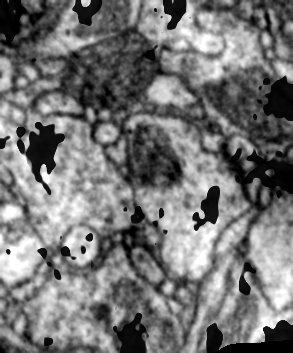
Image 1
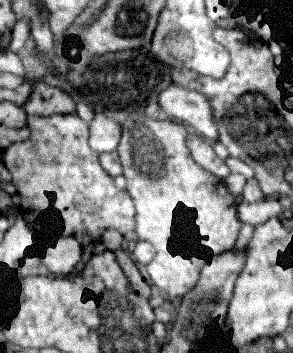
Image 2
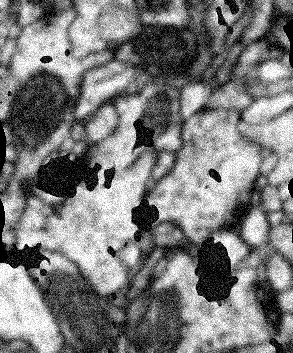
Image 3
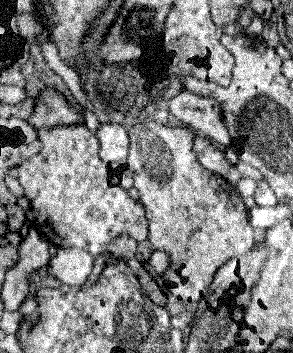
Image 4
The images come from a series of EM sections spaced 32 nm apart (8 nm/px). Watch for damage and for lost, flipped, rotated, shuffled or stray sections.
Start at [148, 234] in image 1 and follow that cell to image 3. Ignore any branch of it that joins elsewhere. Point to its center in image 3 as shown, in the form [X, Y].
[129, 254]

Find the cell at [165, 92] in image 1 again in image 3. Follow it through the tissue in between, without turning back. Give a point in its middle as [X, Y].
[100, 84]

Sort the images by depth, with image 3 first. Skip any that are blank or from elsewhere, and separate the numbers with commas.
3, 4, 2, 1

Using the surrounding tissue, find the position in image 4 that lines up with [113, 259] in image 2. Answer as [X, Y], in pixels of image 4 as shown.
[128, 269]

